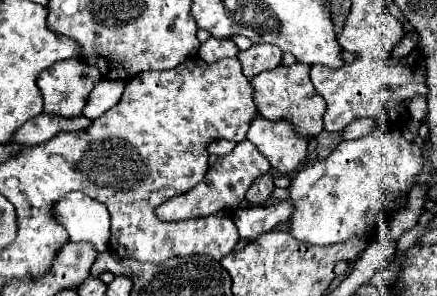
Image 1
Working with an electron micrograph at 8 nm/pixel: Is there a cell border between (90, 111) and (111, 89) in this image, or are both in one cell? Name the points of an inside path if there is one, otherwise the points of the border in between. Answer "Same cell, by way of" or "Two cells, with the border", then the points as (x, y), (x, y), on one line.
Same cell, by way of (102, 103)

